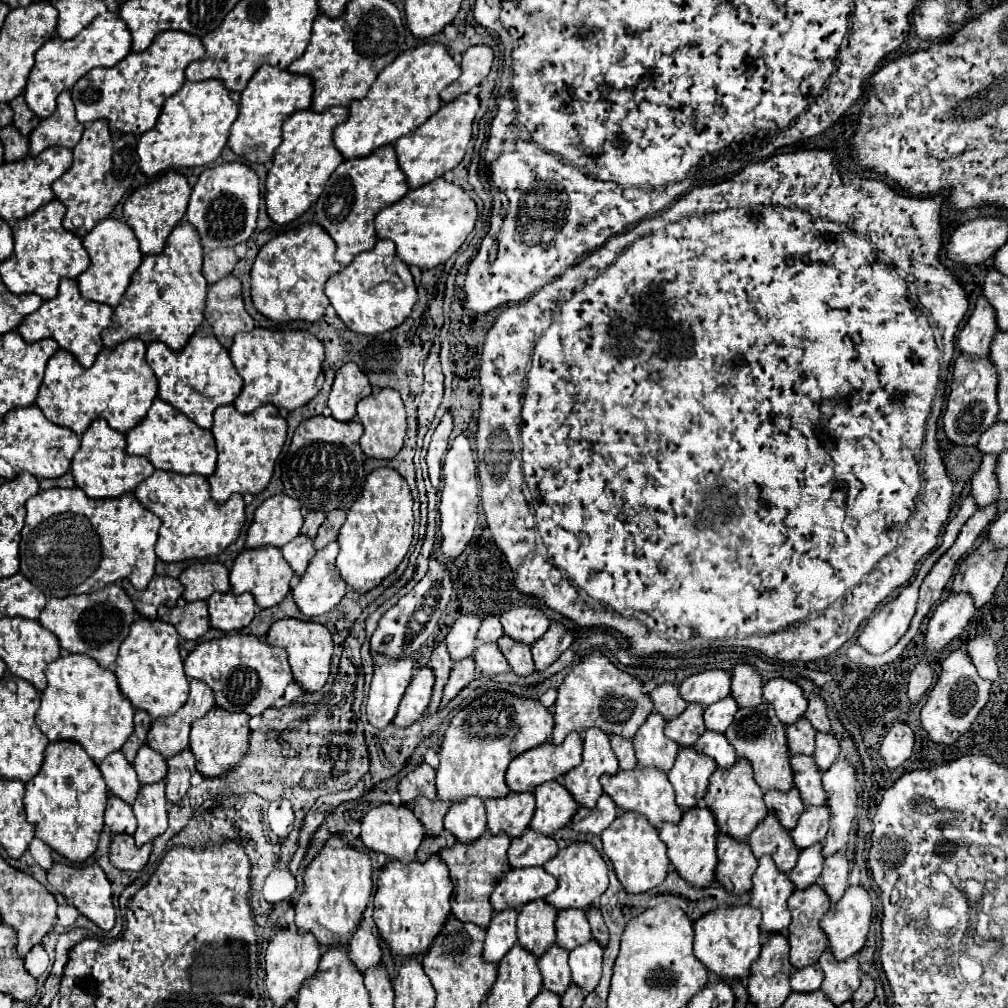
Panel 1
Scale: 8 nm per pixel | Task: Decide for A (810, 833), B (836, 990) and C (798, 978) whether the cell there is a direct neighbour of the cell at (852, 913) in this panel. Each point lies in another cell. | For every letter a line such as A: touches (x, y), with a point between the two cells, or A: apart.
A: apart
B: touches (839, 958)
C: apart

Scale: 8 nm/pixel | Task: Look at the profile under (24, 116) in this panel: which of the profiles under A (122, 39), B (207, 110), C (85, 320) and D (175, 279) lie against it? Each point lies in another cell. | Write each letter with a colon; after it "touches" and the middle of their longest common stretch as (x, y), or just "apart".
A: touches (30, 107)
B: apart
C: apart
D: apart

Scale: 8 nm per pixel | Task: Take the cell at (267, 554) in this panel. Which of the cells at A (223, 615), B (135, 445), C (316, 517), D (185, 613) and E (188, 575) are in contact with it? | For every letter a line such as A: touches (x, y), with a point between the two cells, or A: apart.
A: touches (247, 591)
B: apart
C: apart
D: apart
E: touches (228, 578)

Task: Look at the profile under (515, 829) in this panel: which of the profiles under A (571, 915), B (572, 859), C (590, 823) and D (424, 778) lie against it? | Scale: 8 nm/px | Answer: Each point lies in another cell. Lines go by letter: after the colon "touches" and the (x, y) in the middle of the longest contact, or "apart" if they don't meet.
A: apart
B: apart
C: apart
D: apart

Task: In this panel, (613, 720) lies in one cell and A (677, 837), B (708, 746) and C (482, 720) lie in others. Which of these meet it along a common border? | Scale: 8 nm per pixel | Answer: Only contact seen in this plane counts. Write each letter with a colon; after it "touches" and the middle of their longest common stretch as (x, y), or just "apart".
A: apart
B: apart
C: touches (553, 721)

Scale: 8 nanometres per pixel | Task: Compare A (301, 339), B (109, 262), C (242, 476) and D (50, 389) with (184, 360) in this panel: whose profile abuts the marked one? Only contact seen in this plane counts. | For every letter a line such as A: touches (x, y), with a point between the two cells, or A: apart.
A: touches (237, 373)
B: apart
C: touches (216, 409)
D: touches (151, 370)

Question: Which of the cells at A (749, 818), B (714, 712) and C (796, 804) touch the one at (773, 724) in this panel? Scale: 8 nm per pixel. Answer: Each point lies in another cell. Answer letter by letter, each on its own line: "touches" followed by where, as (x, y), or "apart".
A: touches (752, 772)
B: touches (732, 720)
C: touches (778, 789)

